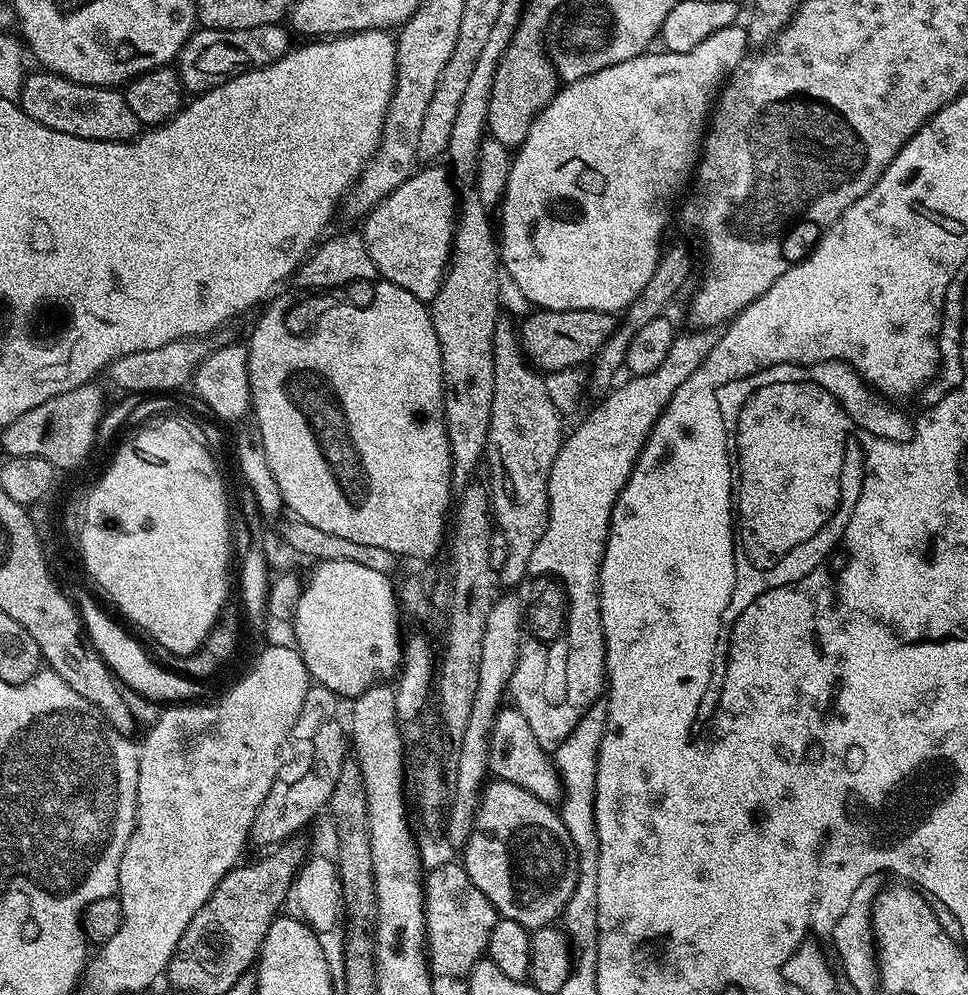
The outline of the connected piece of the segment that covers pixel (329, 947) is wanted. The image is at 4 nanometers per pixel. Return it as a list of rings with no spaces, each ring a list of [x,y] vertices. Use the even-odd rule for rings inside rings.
[[[331,826],[318,829],[313,836],[310,836],[310,851],[304,865],[296,873],[296,881],[288,891],[286,904],[291,915],[303,920],[314,930],[318,942],[328,956],[328,965],[333,977],[340,978],[344,975],[344,929],[341,924],[344,899],[340,871],[336,865],[337,858],[336,829]]]

